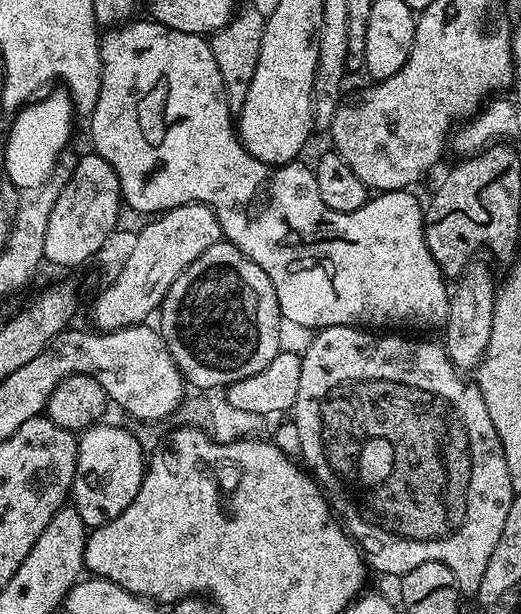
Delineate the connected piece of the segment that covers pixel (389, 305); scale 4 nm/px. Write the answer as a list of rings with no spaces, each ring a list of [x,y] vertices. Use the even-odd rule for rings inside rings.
[[[150,18],[132,19],[130,22],[122,25],[112,27],[110,30],[102,33],[99,41],[99,57],[101,58],[101,94],[97,98],[97,106],[93,110],[93,114],[89,117],[89,124],[91,124],[91,140],[95,143],[94,151],[101,158],[105,158],[105,162],[109,162],[109,166],[113,166],[113,170],[119,179],[119,190],[121,193],[121,200],[124,205],[127,204],[135,212],[151,212],[147,214],[158,214],[160,212],[167,212],[170,208],[176,208],[182,204],[208,204],[213,210],[213,214],[217,214],[217,222],[223,231],[223,240],[228,244],[237,246],[237,250],[241,250],[241,254],[245,254],[251,260],[257,262],[257,266],[261,266],[265,270],[265,274],[269,274],[269,282],[273,282],[273,286],[279,291],[277,302],[279,303],[280,317],[285,318],[291,324],[312,324],[312,329],[318,330],[321,328],[332,328],[333,326],[341,326],[342,324],[350,324],[358,326],[364,330],[395,330],[398,324],[404,324],[407,328],[439,328],[442,329],[447,323],[447,305],[449,303],[449,284],[443,275],[443,271],[437,266],[435,259],[429,254],[427,243],[423,237],[423,214],[424,209],[419,208],[419,200],[414,196],[414,191],[400,190],[398,192],[381,192],[372,195],[368,200],[362,204],[357,210],[352,212],[338,212],[337,210],[329,210],[329,206],[325,206],[325,202],[321,202],[321,194],[317,194],[317,182],[313,179],[312,173],[307,172],[287,172],[291,170],[265,170],[264,165],[255,161],[243,149],[242,144],[239,143],[236,125],[233,123],[233,109],[227,104],[227,95],[225,94],[225,86],[221,82],[221,70],[217,70],[217,58],[213,58],[213,50],[210,43],[204,37],[197,34],[181,34],[181,30],[169,30],[169,26],[161,26],[156,20]]]

